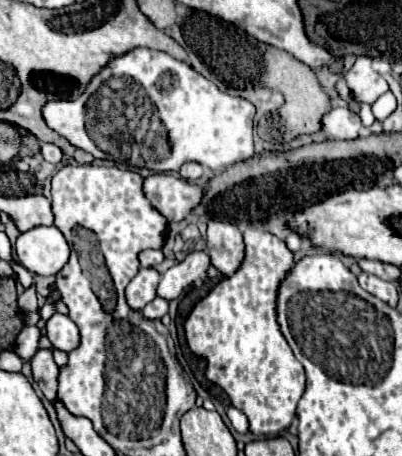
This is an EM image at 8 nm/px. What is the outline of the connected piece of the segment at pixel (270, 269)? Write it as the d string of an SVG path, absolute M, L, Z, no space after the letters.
M247 229L245 261L233 277L217 283L185 321L189 349L207 359L207 379L219 385L249 419L253 435L277 435L295 419L295 407L305 391L305 371L287 345L277 323L279 283L295 259L283 239L269 231Z

